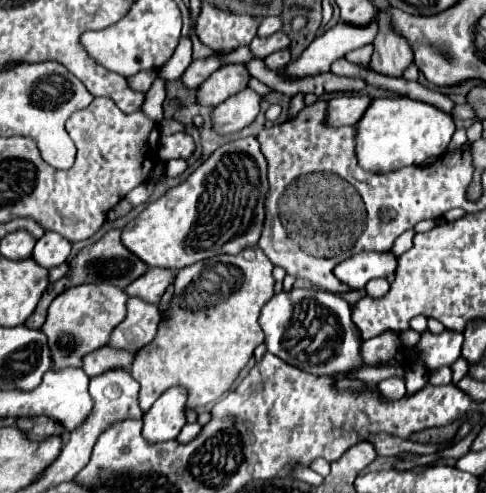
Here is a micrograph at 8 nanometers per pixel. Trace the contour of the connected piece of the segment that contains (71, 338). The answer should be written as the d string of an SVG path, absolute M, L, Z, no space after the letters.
M81 284L59 294L51 302L47 320L41 328L53 354L53 370L63 370L65 366L81 368L83 356L89 354L89 350L99 350L101 346L107 346L111 332L127 314L127 298L129 296L123 288L109 284Z

